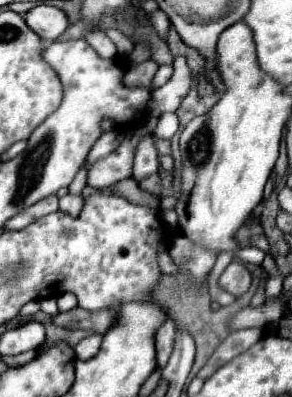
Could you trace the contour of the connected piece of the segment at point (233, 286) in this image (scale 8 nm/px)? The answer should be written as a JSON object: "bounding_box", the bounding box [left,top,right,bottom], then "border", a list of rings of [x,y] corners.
{"bounding_box":[219,260,251,296],"border":[[[233,260],[233,262],[225,268],[225,272],[221,274],[219,286],[221,286],[223,290],[231,292],[233,296],[241,296],[241,294],[245,294],[245,292],[249,290],[249,286],[251,286],[251,274],[249,274],[249,270],[245,268],[245,264],[241,264],[239,260]]]}

